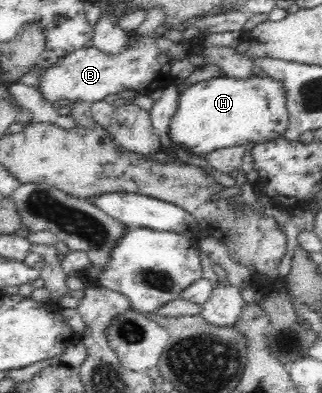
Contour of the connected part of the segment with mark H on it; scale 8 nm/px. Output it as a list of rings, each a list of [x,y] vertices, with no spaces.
[[[217,76],[197,82],[179,93],[177,111],[171,117],[166,141],[199,156],[216,149],[245,145],[249,141],[258,144],[283,138],[287,127],[287,91],[282,82],[271,76],[243,79]]]

